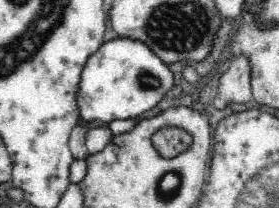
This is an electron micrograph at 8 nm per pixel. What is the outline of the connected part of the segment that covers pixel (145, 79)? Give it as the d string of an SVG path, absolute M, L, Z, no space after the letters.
M114 38L103 42L83 63L81 74L78 77L77 87L73 91L73 101L77 104L77 115L84 127L86 123L111 123L117 119L137 117L141 113L155 107L173 86L174 75L166 66L166 62L159 59L145 44L127 39Z

